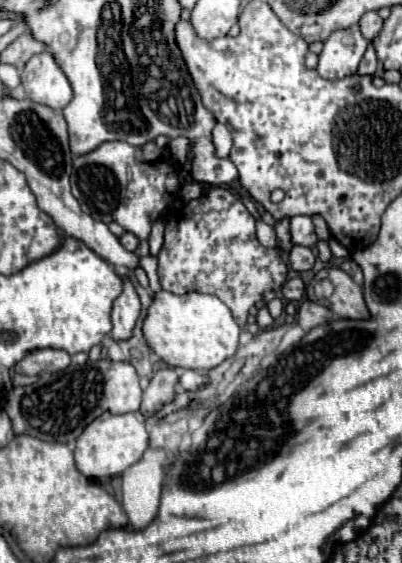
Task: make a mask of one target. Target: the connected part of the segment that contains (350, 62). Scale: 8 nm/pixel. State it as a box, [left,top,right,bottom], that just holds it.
[317,24,367,80]

